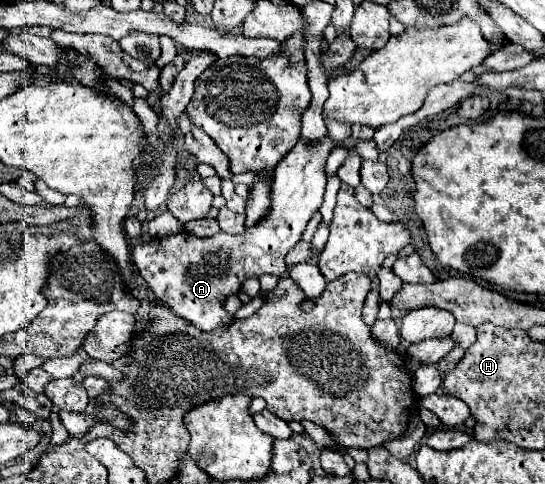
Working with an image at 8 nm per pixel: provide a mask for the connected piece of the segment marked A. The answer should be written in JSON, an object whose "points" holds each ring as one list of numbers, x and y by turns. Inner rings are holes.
{"points":[[332,137,320,141,300,139,298,145,278,163,274,169,274,183,270,193,270,213,264,221,246,229,240,235,216,233,208,239,194,237,192,233,178,233,168,237,156,237,146,245,136,245,132,251,134,263,140,275,146,279,156,299,168,305,176,315,190,321,200,331,212,331,228,327,232,317,224,313,224,297,236,295,240,285,248,277,260,277,264,273,284,275,286,253,300,241,312,215,320,209,326,187,326,159,334,147,356,151,362,159,378,161,378,149,374,139,346,137,342,143]]}

